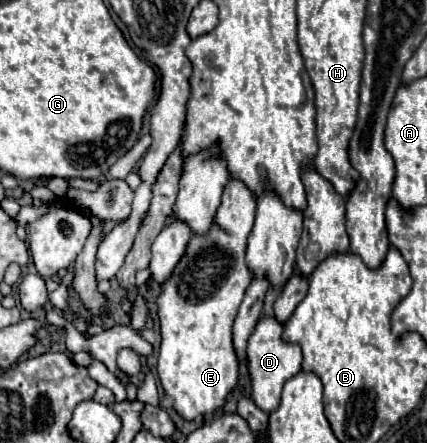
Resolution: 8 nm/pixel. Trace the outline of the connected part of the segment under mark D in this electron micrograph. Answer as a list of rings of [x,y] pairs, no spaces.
[[[264,315],[250,335],[248,341],[248,373],[250,373],[250,385],[252,385],[252,399],[254,403],[270,413],[278,407],[282,385],[300,371],[302,363],[302,351],[298,343],[286,343],[282,339],[282,323],[274,315]]]

